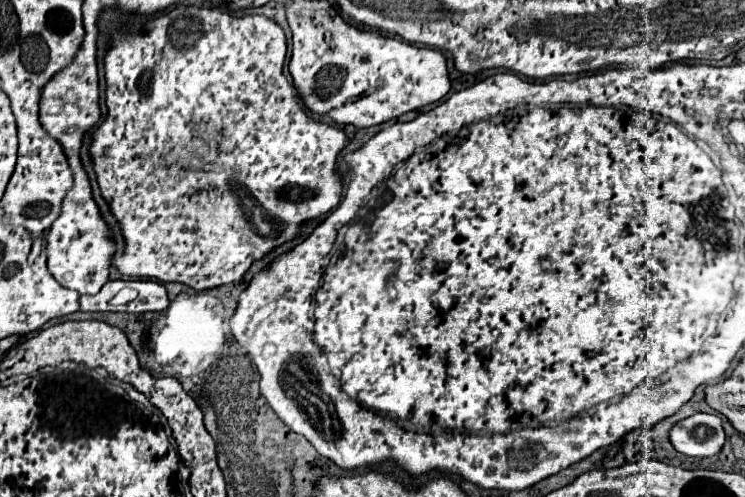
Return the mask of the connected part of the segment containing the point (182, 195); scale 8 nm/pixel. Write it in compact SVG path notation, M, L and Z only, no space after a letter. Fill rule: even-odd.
M176 5L172 11L160 17L152 17L144 23L142 29L134 31L128 21L112 23L108 27L110 45L104 55L104 73L106 73L106 119L100 123L100 127L92 133L92 143L88 147L96 181L100 187L100 195L110 205L112 215L120 223L122 237L124 237L124 253L116 259L116 269L124 279L158 279L162 283L178 281L194 291L206 291L228 283L238 283L250 265L276 247L280 247L286 241L292 241L300 233L300 225L308 221L316 221L320 215L328 213L332 207L338 205L340 193L342 193L342 175L338 173L336 159L340 151L348 145L348 137L340 127L326 125L314 117L310 117L300 97L290 85L290 81L282 73L282 65L286 59L286 37L280 25L276 25L272 19L264 15L244 15L234 17L230 13L210 9L210 7L198 7L198 5ZM194 121L208 121L208 133L214 133L218 139L218 147L222 149L220 161L224 165L222 173L204 173L204 157L210 153L210 147L204 139L194 137L190 125Z

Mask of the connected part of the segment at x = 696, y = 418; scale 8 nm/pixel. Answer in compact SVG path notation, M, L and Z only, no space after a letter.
M694 413L670 429L670 443L688 457L710 457L726 443L718 415Z

